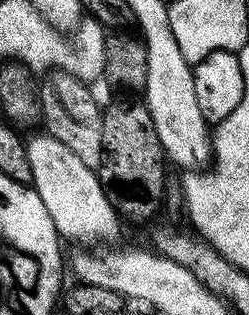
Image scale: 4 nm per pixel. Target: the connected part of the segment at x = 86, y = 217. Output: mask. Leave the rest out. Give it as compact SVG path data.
M41 133L27 140L26 148L29 165L32 167L32 186L44 201L48 215L61 238L72 239L86 245L90 237L94 239L112 239L120 231L121 218L113 203L106 195L97 172L84 164L80 157L63 142Z

